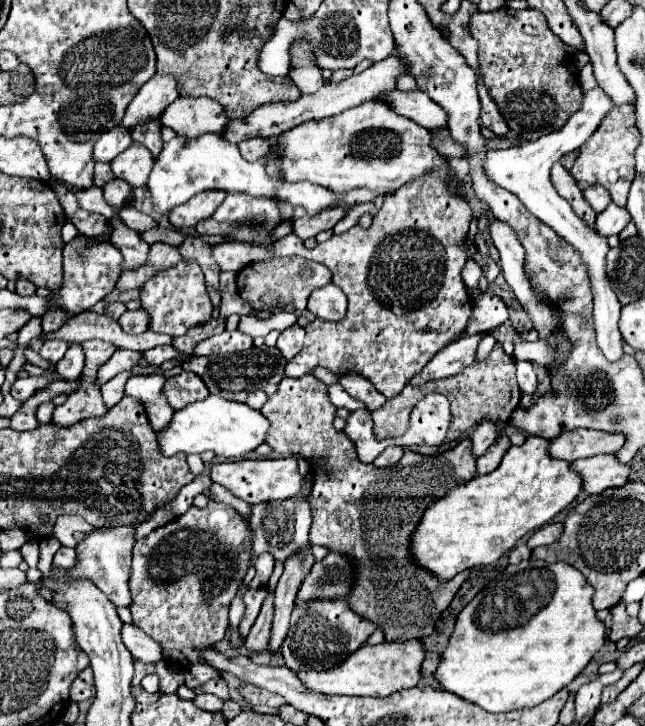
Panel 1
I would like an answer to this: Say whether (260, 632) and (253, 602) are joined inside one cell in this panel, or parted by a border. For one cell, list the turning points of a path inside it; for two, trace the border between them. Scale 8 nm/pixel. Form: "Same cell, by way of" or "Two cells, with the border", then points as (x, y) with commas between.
Two cells, with the border (245, 637), (248, 636), (249, 631), (252, 629), (269, 591)

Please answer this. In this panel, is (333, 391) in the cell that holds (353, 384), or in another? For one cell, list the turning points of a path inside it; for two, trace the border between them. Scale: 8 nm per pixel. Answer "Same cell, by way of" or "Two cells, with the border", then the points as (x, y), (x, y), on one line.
Two cells, with the border (338, 383), (341, 389), (346, 390), (350, 396), (364, 402), (366, 408)

